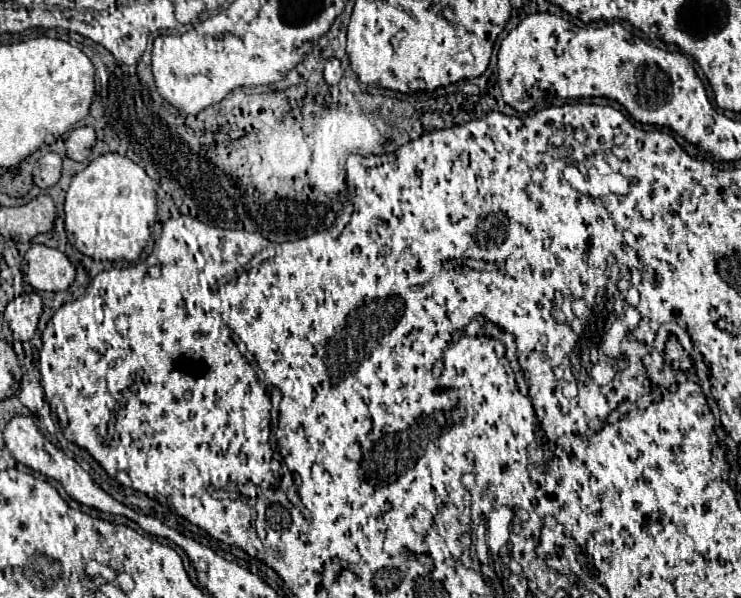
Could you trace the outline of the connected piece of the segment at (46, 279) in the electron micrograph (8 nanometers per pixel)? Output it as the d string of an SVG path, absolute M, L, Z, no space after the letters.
M32 244L24 258L28 262L28 274L24 276L24 280L36 290L46 292L66 290L74 282L76 276L74 266L56 248L44 244Z

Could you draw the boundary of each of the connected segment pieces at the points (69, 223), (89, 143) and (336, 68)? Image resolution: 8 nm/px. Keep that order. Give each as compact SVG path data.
M116 152L98 156L72 178L66 192L64 223L68 242L94 260L138 260L150 238L150 224L156 220L158 187L130 158Z
M88 126L74 128L66 140L66 156L76 162L82 162L90 154L90 148L94 146L94 142L96 142L96 134L92 128Z
M328 58L326 68L324 68L324 80L332 86L336 86L342 78L342 68L340 68L340 60L338 58Z

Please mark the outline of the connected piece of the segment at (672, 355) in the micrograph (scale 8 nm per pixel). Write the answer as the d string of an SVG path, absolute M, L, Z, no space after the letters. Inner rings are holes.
M670 336L668 342L666 342L666 360L672 362L674 366L682 368L682 370L688 370L688 372L692 370L690 356L684 352L684 348L680 346L680 342L674 336Z

